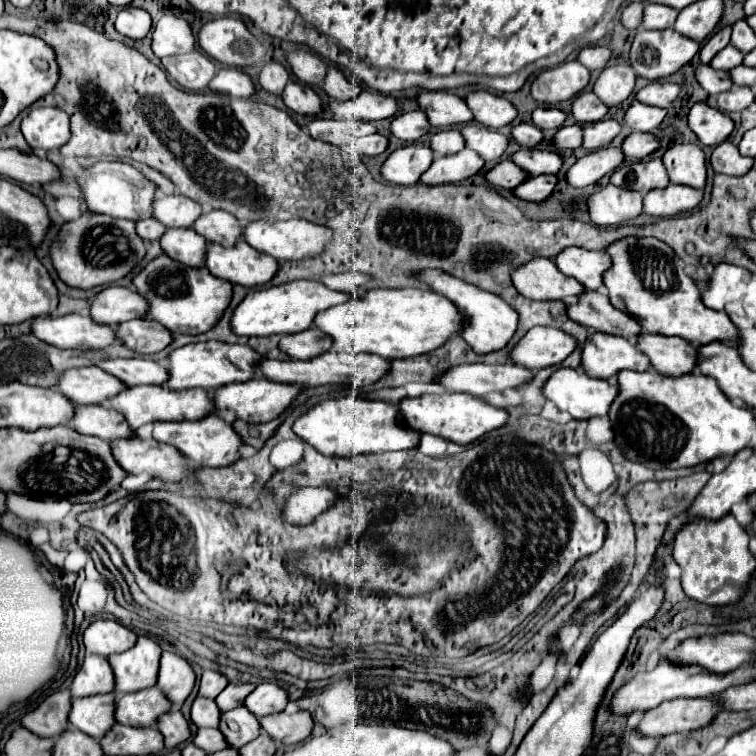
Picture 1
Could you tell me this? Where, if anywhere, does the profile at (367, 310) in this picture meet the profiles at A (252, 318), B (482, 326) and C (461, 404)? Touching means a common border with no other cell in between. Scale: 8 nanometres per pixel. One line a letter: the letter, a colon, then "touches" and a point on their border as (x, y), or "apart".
A: touches (335, 305)
B: touches (451, 301)
C: apart

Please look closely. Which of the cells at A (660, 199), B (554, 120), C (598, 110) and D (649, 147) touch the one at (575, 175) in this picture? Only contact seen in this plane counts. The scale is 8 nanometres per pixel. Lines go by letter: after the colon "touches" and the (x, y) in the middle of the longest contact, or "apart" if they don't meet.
A: apart
B: apart
C: apart
D: touches (624, 154)

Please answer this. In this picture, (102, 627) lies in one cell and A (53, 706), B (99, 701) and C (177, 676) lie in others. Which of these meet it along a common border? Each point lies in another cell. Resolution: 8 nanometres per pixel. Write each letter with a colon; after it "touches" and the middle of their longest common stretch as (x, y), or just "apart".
A: apart
B: apart
C: apart

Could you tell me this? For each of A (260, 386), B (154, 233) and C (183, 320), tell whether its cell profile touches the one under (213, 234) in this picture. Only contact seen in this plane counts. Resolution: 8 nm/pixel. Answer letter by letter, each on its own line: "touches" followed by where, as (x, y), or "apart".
A: apart
B: apart
C: apart

